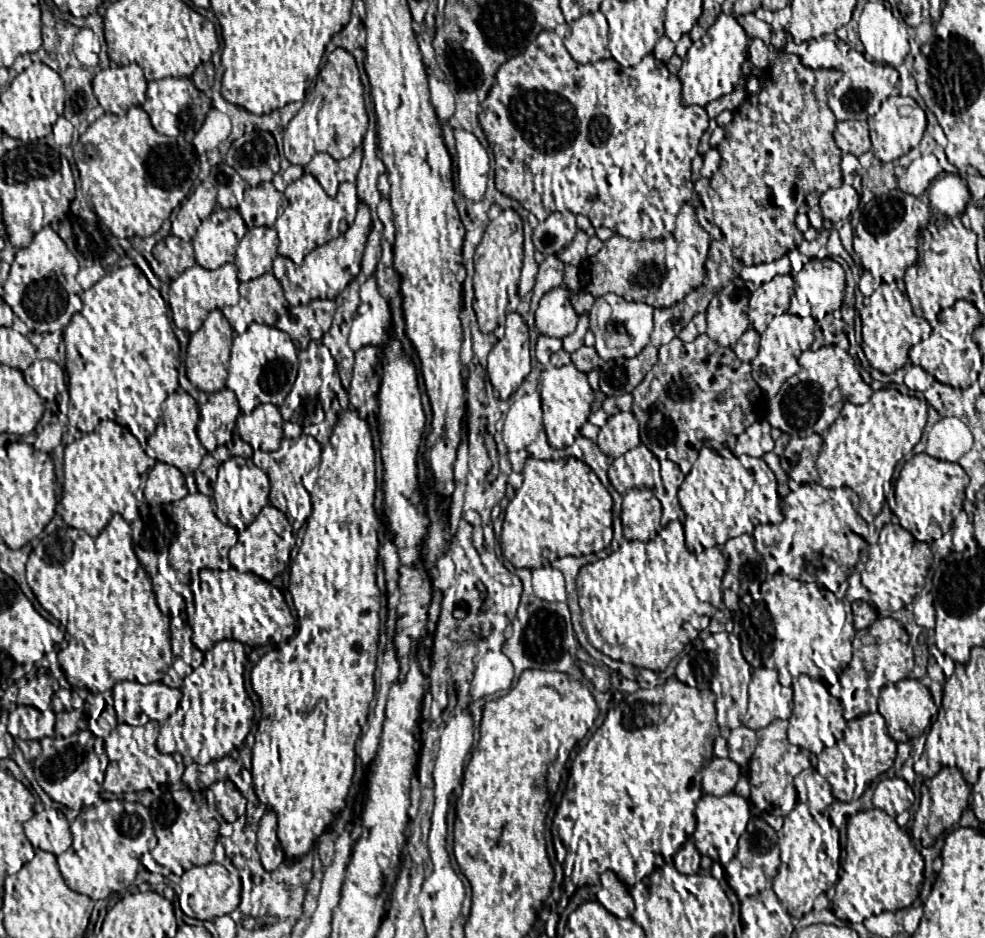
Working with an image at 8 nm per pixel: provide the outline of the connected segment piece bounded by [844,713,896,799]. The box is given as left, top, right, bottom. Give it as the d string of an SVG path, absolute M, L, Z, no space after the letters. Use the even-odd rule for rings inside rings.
M868 713L848 721L844 741L864 767L864 773L856 773L856 791L852 799L858 799L874 777L879 777L892 767L896 759L896 741L888 735L880 713Z

